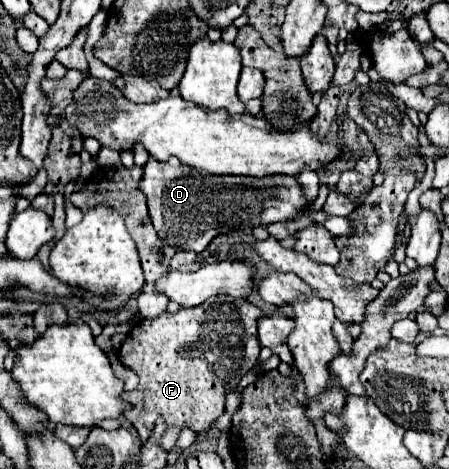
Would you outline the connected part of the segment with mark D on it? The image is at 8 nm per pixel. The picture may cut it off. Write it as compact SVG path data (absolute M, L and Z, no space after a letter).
M150 159L144 165L140 189L148 197L150 219L164 245L194 253L202 253L218 233L250 233L260 225L296 219L308 207L308 199L296 177L268 175L256 179L254 185L240 185L238 177L232 185L220 185L214 177L208 181L208 175L192 171L192 167L182 165L178 159L168 159L164 163Z

